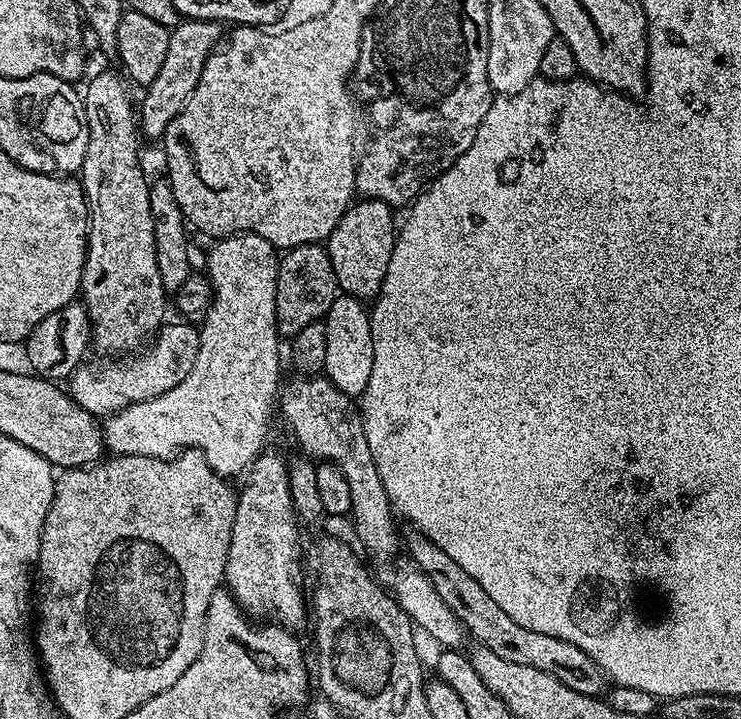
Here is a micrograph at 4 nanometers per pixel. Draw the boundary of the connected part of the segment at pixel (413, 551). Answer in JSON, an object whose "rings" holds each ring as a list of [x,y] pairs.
{"rings":[[[409,527],[407,531],[402,536],[406,552],[408,548],[407,557],[424,571],[426,578],[430,578],[430,586],[434,586],[442,602],[446,602],[446,606],[454,610],[467,635],[471,639],[473,636],[477,645],[494,650],[494,654],[498,654],[498,658],[506,658],[506,662],[542,670],[542,674],[558,678],[558,682],[570,686],[570,690],[578,690],[578,694],[583,696],[600,696],[605,691],[604,672],[598,662],[594,662],[594,658],[586,654],[586,650],[578,650],[574,642],[566,642],[562,638],[538,634],[538,630],[526,630],[526,626],[518,626],[518,622],[514,622],[514,618],[510,618],[510,614],[506,614],[506,610],[502,610],[502,606],[498,606],[498,602],[494,602],[494,598],[490,598],[490,594],[486,594],[486,590],[482,590],[482,586],[474,582],[474,578],[470,578],[470,574],[466,574],[466,570],[462,570],[462,566],[458,566],[454,558],[450,558],[450,554],[446,554],[446,550],[430,542],[430,538],[426,538],[414,527]]]}

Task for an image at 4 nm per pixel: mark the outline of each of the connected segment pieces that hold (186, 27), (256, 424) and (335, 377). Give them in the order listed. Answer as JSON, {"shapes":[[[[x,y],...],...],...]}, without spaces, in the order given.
{"shapes":[[[[181,19],[169,34],[169,45],[166,58],[163,59],[162,70],[152,82],[146,85],[144,97],[138,100],[138,128],[150,139],[159,141],[165,130],[174,122],[174,118],[184,108],[184,103],[192,96],[198,86],[198,78],[202,78],[202,70],[208,61],[208,55],[216,51],[222,40],[221,25],[214,20]]],[[[242,232],[232,236],[221,237],[213,244],[215,245],[208,256],[208,269],[206,269],[206,275],[212,284],[213,299],[208,311],[208,317],[204,319],[203,324],[199,325],[198,328],[200,333],[198,358],[194,358],[194,366],[190,370],[190,374],[186,374],[186,378],[182,378],[182,382],[178,382],[178,386],[174,386],[174,390],[166,390],[166,394],[162,394],[158,398],[134,402],[130,406],[126,406],[112,416],[107,417],[103,421],[102,431],[104,434],[104,446],[109,453],[118,456],[149,456],[150,458],[171,460],[173,456],[185,450],[195,450],[201,452],[207,458],[209,466],[218,475],[225,478],[233,478],[232,476],[238,475],[240,471],[243,473],[251,465],[252,461],[261,452],[265,451],[267,444],[264,443],[268,440],[268,427],[272,424],[272,408],[274,412],[278,404],[278,393],[282,388],[282,379],[280,380],[280,343],[282,343],[282,337],[276,330],[277,270],[280,256],[272,243],[268,242],[266,238],[262,238],[261,235],[255,235],[252,232]]],[[[339,293],[331,303],[331,310],[328,311],[324,321],[327,332],[323,373],[344,394],[359,397],[370,380],[371,367],[374,364],[371,313],[363,301]]]]}

